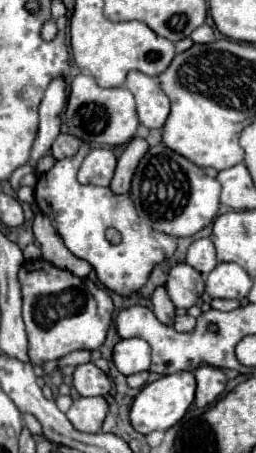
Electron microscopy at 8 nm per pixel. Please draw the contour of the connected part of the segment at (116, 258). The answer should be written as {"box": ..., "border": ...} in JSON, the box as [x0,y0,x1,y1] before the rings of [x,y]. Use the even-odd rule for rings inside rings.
{"box":[36,143,176,295],"border":[[[82,143],[80,151],[74,157],[60,159],[56,165],[38,177],[36,185],[36,205],[40,207],[42,213],[46,213],[56,227],[58,235],[64,239],[66,247],[80,259],[86,259],[94,269],[98,279],[112,291],[120,295],[130,295],[138,291],[152,267],[168,257],[172,257],[176,249],[176,241],[166,235],[154,231],[150,225],[142,223],[138,217],[134,203],[130,201],[128,195],[114,197],[108,187],[94,187],[94,185],[80,185],[76,181],[78,167],[82,159],[86,157],[90,145]],[[114,227],[120,235],[122,241],[118,245],[112,245],[106,239],[106,229]]]}

